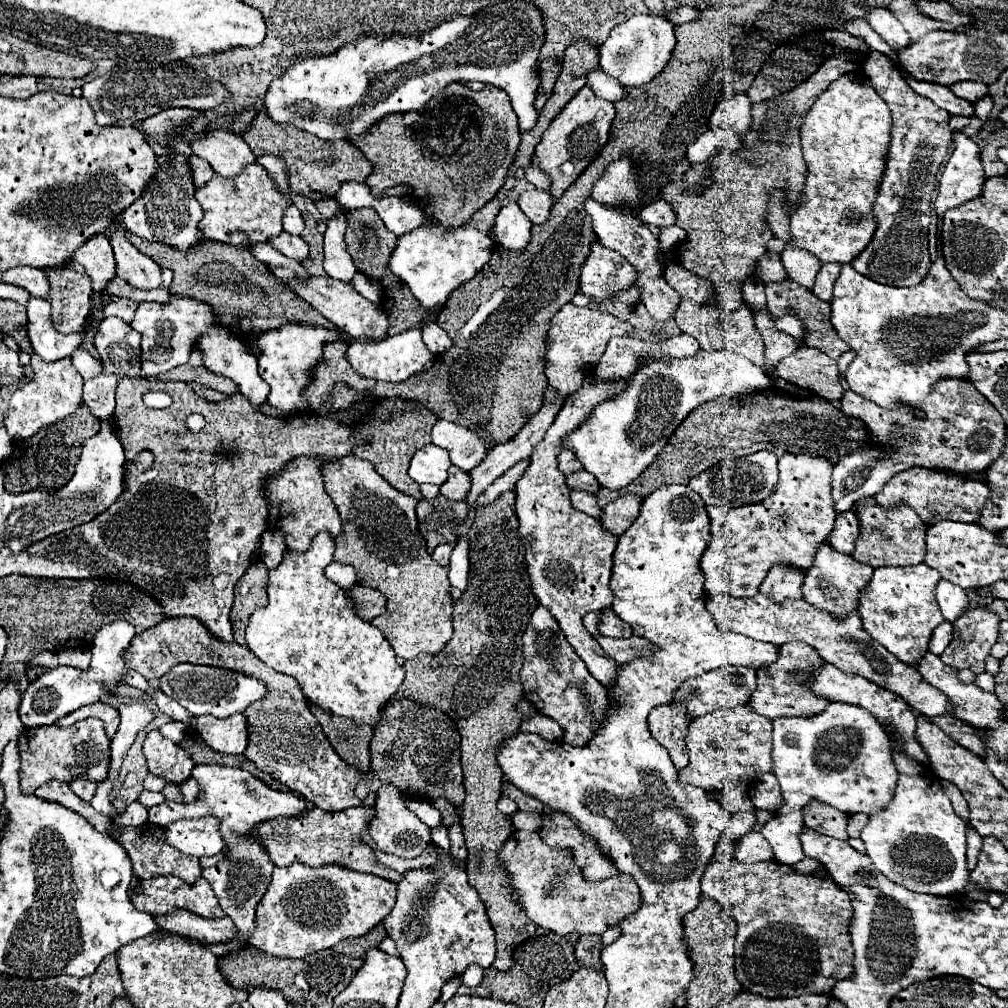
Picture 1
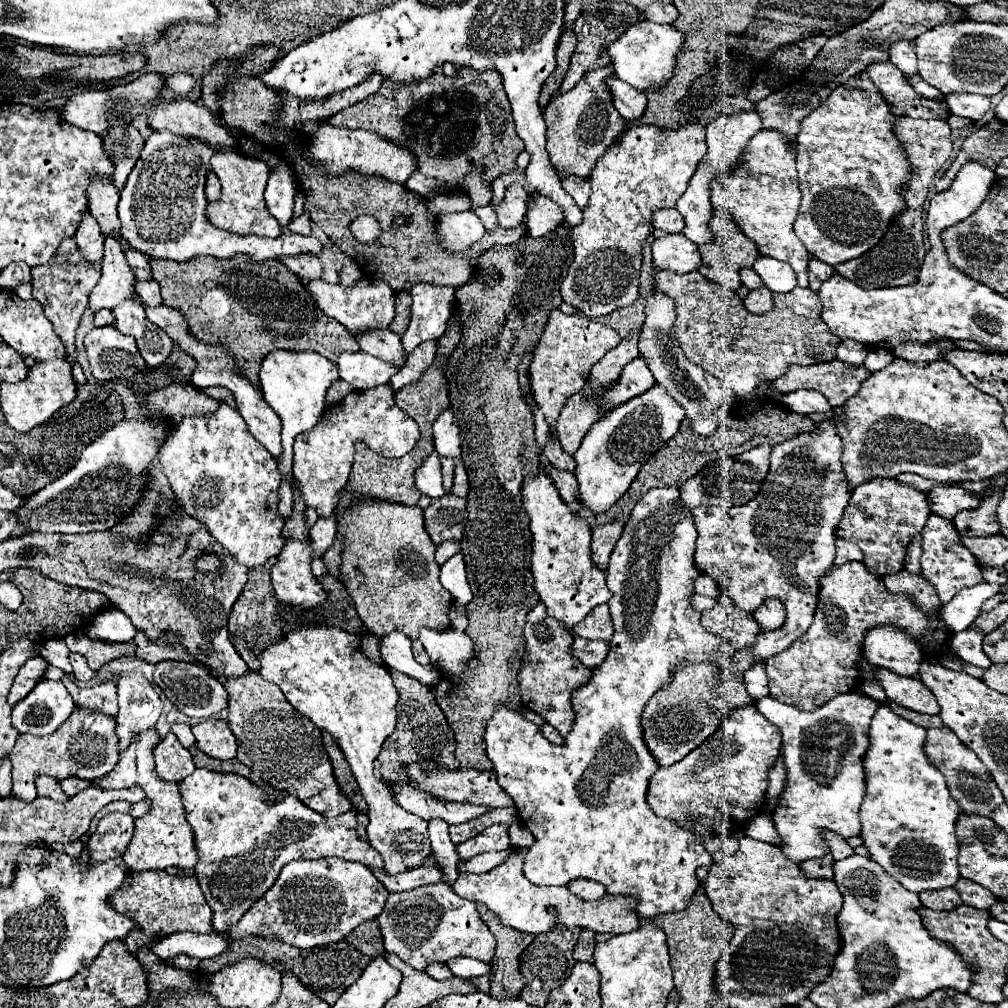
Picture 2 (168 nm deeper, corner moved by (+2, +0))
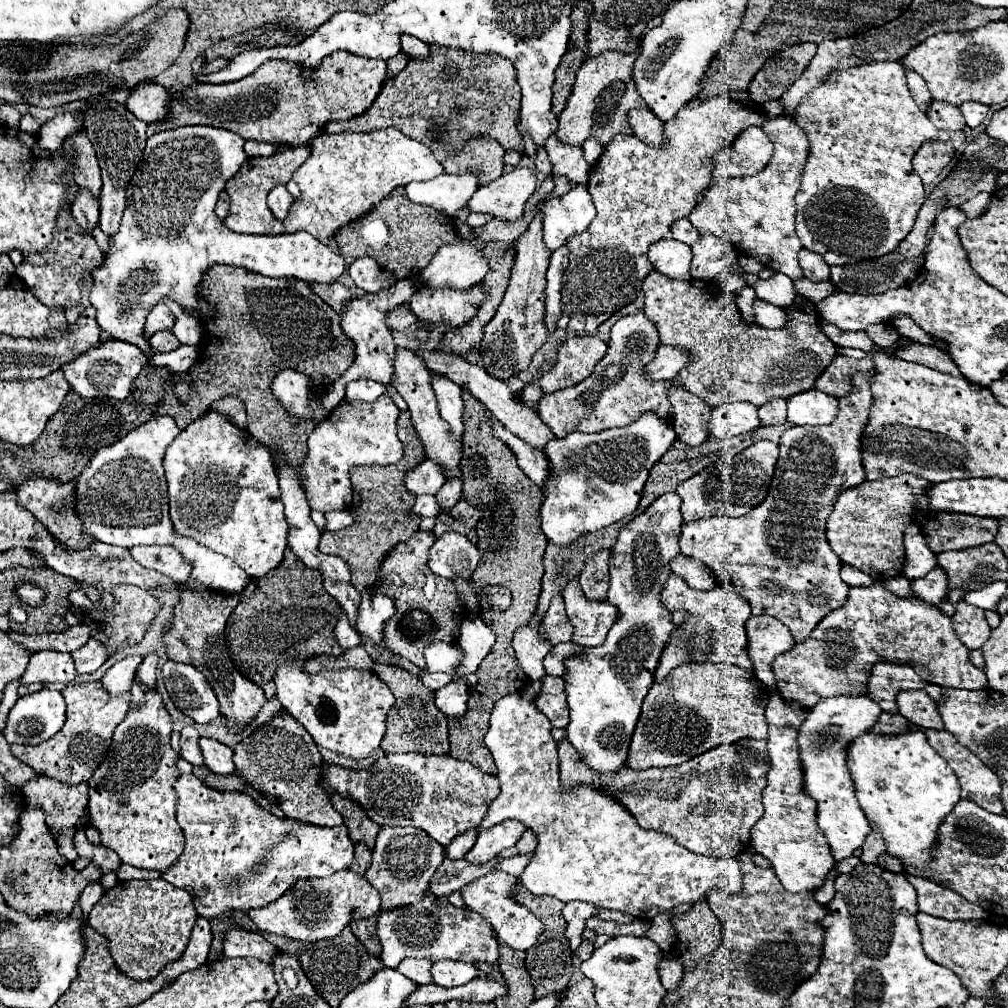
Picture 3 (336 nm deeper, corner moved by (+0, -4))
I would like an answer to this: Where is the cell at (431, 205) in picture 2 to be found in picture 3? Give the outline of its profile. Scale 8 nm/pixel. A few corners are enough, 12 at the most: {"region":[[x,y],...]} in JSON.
{"region":[[516,166],[480,186],[472,212],[518,220],[536,190],[536,172]]}

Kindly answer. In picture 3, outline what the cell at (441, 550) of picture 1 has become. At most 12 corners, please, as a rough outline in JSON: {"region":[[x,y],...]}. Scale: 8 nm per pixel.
{"region":[[448,532],[428,554],[430,570],[446,580],[472,578],[478,548]]}

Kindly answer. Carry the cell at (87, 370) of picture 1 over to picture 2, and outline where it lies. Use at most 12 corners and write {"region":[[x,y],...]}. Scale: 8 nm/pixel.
{"region":[[74,238],[32,268],[32,294],[66,348],[100,270]]}

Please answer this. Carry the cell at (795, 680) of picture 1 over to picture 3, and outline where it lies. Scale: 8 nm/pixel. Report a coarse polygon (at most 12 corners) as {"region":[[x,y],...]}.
{"region":[[874,582],[774,660],[806,710],[872,666],[986,690],[950,616]]}

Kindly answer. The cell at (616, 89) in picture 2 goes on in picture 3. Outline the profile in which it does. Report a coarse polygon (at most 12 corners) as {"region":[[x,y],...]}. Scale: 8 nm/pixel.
{"region":[[648,108],[630,112],[634,136],[654,148],[666,142],[664,124]]}

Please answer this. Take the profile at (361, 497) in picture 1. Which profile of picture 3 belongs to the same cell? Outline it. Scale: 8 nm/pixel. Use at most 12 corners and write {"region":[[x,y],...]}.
{"region":[[418,530],[374,584],[398,608],[386,646],[426,666],[422,650],[460,636],[466,608],[434,576],[434,534]]}

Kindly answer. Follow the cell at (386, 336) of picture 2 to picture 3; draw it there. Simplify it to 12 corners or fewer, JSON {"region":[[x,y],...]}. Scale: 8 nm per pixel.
{"region":[[396,348],[394,384],[426,458],[460,478],[462,442],[440,418],[430,372]]}

